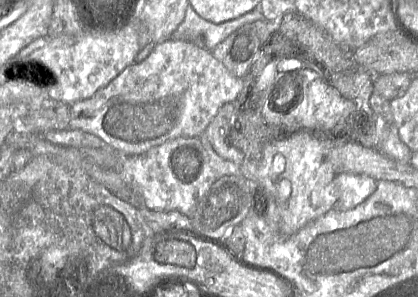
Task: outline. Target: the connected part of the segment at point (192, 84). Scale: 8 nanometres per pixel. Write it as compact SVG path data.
M167 39L157 43L145 60L127 66L92 97L71 104L68 129L96 135L120 154L140 155L169 140L199 138L220 107L234 102L243 86L243 78L233 75L210 50L194 42Z

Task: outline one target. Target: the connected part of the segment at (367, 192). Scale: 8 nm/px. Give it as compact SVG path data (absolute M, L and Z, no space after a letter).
M342 173L335 177L337 202L335 209L350 210L366 200L376 189L377 181L372 177Z

